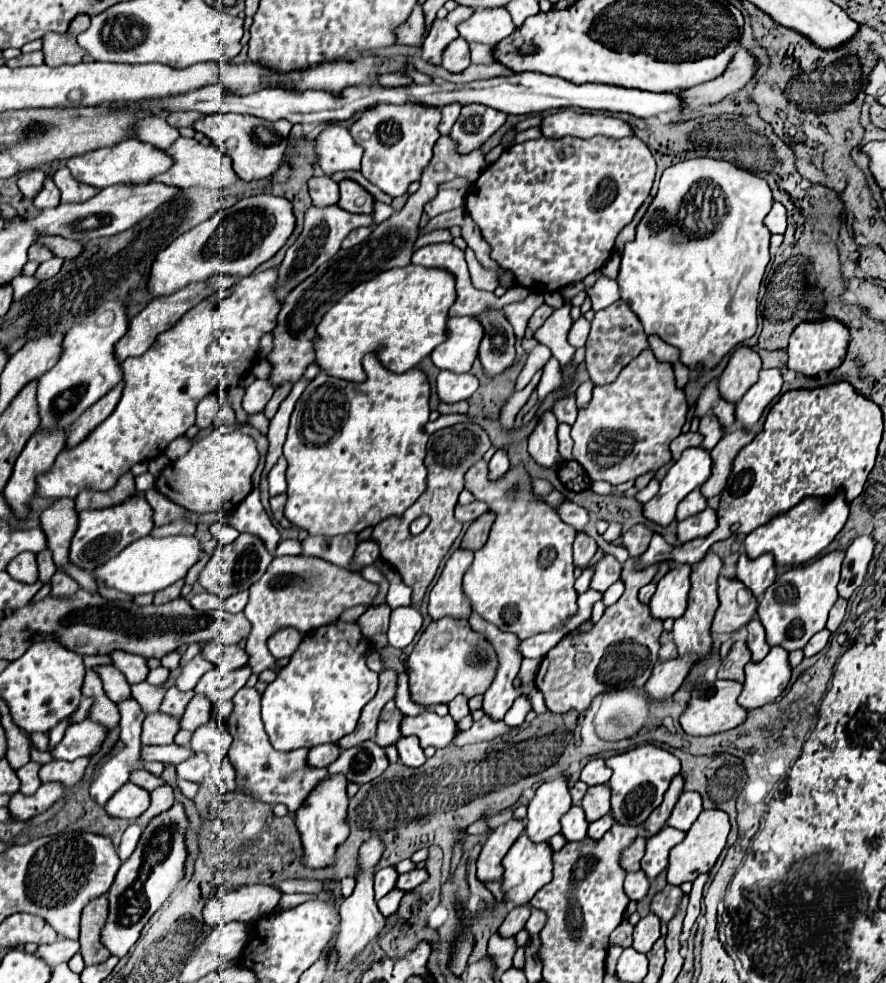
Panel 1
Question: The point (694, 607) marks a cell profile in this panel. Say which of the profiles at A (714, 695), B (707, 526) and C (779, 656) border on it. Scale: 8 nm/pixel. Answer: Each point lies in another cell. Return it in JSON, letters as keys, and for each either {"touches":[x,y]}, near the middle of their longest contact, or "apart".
{"A":"apart","B":"apart","C":"apart"}

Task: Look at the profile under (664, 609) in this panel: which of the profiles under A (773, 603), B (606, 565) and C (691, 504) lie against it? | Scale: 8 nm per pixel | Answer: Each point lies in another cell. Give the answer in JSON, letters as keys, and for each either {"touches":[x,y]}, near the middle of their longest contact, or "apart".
{"A":"apart","B":"apart","C":"apart"}

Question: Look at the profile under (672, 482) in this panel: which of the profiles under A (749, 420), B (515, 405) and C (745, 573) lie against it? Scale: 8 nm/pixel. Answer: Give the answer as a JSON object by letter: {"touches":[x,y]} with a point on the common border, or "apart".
{"A":"apart","B":"apart","C":"apart"}

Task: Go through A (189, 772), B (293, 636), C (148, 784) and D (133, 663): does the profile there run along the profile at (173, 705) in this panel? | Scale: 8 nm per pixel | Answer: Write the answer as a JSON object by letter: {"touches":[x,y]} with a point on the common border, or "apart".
{"A":"apart","B":"apart","C":"apart","D":"apart"}

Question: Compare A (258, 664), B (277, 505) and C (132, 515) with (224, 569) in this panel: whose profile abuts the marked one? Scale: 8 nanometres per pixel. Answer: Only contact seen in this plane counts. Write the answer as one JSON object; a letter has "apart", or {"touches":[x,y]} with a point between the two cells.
{"A":{"touches":[262,575]},"B":"apart","C":"apart"}

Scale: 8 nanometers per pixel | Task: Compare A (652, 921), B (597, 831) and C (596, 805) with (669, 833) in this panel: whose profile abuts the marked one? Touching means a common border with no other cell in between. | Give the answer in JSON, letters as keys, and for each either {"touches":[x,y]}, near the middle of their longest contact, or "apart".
{"A":"apart","B":"apart","C":"apart"}

